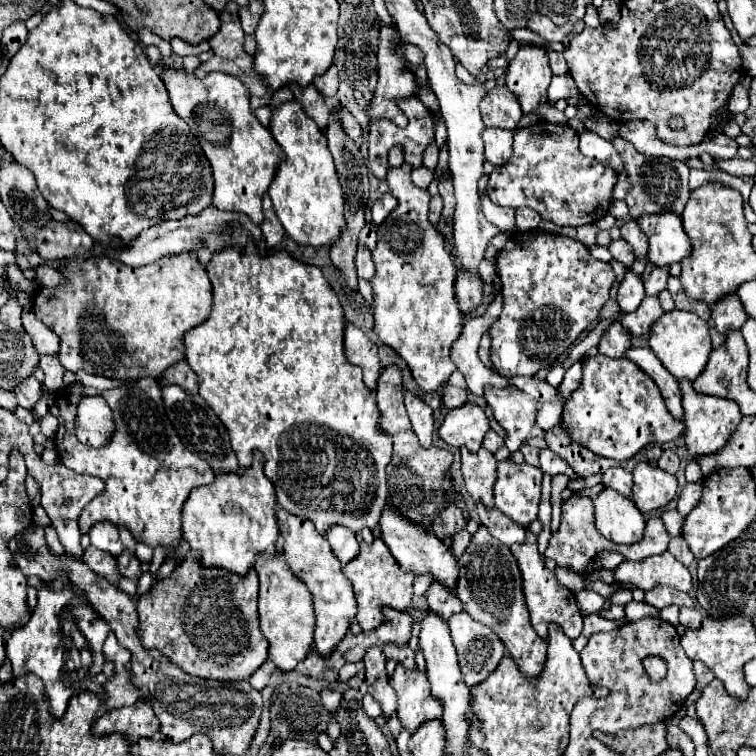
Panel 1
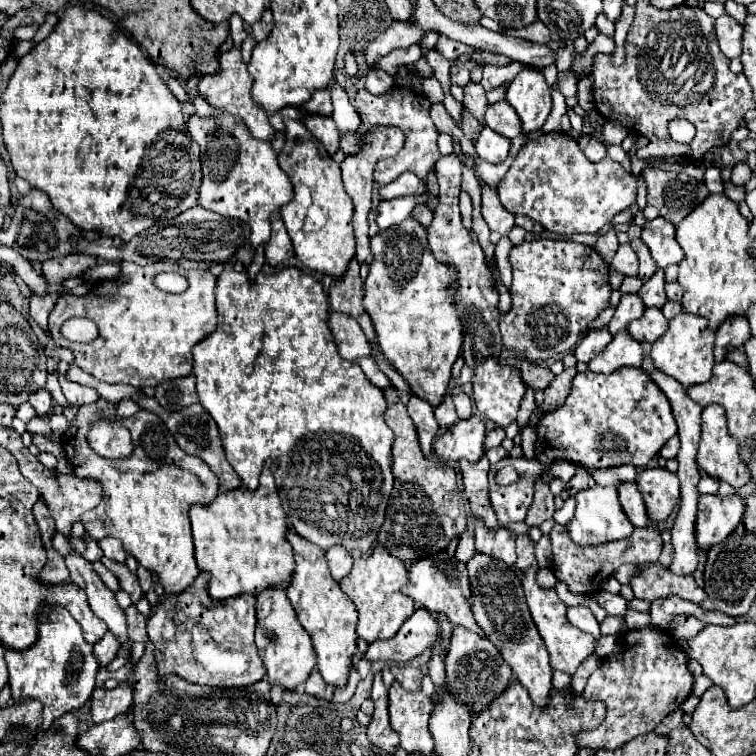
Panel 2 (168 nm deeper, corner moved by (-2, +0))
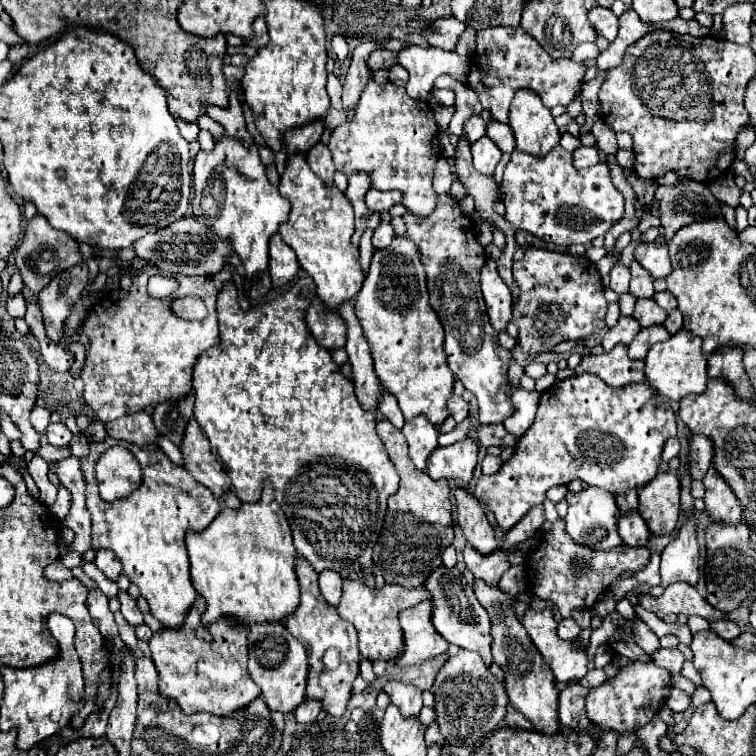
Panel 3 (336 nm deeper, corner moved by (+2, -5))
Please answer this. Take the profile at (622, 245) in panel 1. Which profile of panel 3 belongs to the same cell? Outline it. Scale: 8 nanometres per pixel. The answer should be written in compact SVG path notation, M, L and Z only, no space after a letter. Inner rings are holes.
M615 263L615 267L611 269L611 289L617 293L625 293L629 291L629 281L631 281L631 273L629 267L623 263Z

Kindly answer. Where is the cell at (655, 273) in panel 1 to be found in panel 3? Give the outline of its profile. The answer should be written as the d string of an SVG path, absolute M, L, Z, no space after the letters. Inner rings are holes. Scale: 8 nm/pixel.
M641 297L635 303L633 317L641 323L641 327L649 327L655 323L663 323L663 319L667 319L667 313L655 303L653 297Z

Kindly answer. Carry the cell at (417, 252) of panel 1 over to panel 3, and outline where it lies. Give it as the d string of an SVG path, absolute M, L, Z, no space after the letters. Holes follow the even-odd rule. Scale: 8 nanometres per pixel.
M395 237L389 247L373 253L369 275L355 301L355 315L371 345L375 373L381 385L397 397L405 421L423 413L433 425L443 423L449 417L447 399L455 377L443 351L443 325L429 305L425 265L419 247L409 237Z

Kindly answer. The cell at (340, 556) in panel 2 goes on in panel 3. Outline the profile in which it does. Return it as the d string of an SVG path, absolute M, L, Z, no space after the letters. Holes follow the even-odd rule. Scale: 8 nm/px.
M331 569L321 571L319 573L319 587L321 587L321 593L327 599L327 603L337 607L339 597L341 597L341 573L331 571Z

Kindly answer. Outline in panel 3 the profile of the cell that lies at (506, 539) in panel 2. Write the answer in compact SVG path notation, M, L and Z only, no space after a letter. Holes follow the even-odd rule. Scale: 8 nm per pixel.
M471 543L465 545L463 559L465 559L465 565L471 569L471 573L483 579L487 585L497 585L501 575L511 567L503 549L497 549L489 555L481 555L479 551L475 551L475 547L471 547Z

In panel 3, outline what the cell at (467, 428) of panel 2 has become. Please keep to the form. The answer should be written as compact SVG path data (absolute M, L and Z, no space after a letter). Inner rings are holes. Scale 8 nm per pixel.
M465 437L453 445L437 447L427 459L427 473L431 479L459 479L469 483L477 465L477 443Z

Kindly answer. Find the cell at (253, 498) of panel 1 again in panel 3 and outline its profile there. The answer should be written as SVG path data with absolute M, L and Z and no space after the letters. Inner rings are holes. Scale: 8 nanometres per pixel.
M265 481L263 495L253 505L239 509L223 507L203 531L187 531L185 537L191 581L199 595L205 597L207 609L201 621L213 623L219 615L231 615L247 625L285 619L299 605L299 583L295 577L295 545L289 523L279 509L273 487Z

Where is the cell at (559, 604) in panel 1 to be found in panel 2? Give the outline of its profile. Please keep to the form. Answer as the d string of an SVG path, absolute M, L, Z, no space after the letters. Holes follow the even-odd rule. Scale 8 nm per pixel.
M517 536L517 562L515 562L515 566L523 572L521 584L523 584L523 590L525 590L527 606L529 606L533 622L535 622L535 626L537 626L537 630L539 630L539 634L541 634L547 650L549 650L551 668L569 672L573 676L575 670L579 668L579 664L595 652L595 638L591 638L591 634L583 634L579 628L575 628L567 622L567 616L565 616L567 606L559 600L555 590L543 590L537 584L537 580L535 580L535 574L537 574L535 546L529 540L529 536Z

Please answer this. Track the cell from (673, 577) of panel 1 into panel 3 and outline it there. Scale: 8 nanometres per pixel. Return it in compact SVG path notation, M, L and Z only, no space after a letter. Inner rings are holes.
M675 583L669 585L661 597L653 595L639 595L639 603L647 609L653 611L657 617L669 615L669 613L685 613L685 615L699 615L705 617L707 621L719 621L725 615L721 611L715 611L707 599L703 599L697 589L689 583Z

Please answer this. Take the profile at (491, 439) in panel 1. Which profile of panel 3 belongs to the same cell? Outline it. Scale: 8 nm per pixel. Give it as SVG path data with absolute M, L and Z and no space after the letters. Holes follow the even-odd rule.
M481 425L479 427L479 443L483 447L499 445L499 447L513 447L519 437L511 435L503 425Z

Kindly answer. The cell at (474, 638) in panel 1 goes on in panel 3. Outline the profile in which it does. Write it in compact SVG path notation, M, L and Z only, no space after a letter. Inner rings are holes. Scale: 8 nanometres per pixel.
M453 649L447 663L437 673L435 685L435 711L439 729L447 745L473 745L491 733L505 717L509 695L503 683L489 671L485 661L469 649Z

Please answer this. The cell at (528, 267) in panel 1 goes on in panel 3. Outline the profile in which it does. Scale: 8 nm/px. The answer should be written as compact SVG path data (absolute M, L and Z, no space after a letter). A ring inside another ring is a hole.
M527 247L523 259L513 261L513 277L521 289L519 303L513 307L513 323L519 329L517 345L523 349L523 353L527 355L549 353L561 341L569 341L569 339L579 341L591 337L593 333L605 327L607 301L603 297L603 281L595 263L591 263L587 257L547 251L541 247Z

